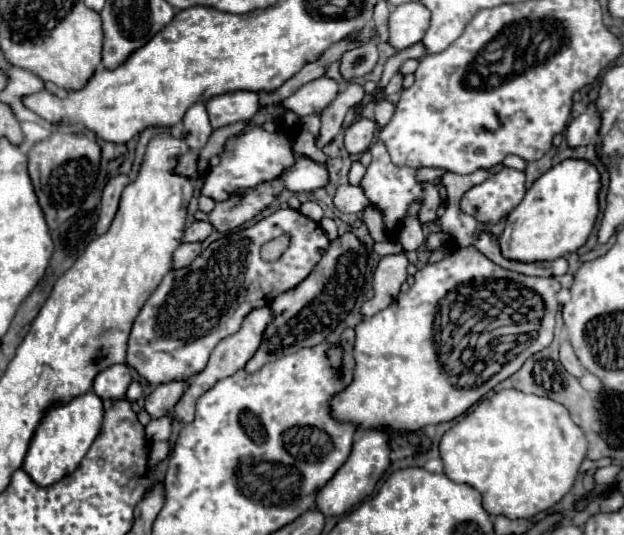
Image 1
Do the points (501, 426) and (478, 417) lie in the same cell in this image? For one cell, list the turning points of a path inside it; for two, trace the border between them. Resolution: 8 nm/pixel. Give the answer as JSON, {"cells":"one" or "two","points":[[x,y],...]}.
{"cells":"one","points":[[489,416]]}

